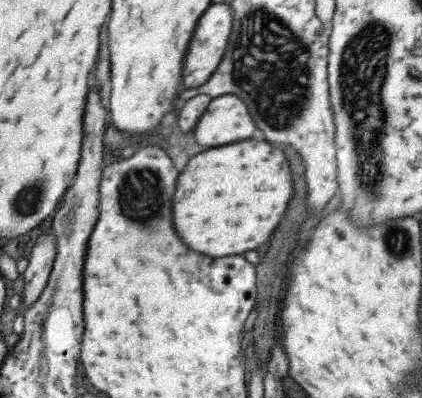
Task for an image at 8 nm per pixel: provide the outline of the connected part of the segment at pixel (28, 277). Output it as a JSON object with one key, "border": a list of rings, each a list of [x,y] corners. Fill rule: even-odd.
{"border":[[[53,231],[41,233],[31,249],[27,272],[23,275],[23,302],[26,307],[33,306],[47,287],[53,267],[57,260],[57,236]]]}

